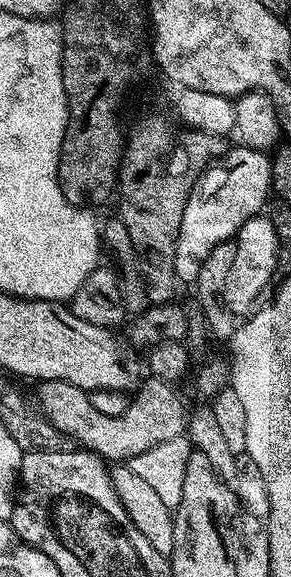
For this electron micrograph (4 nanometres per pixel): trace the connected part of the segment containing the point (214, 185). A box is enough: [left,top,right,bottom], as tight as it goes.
[175,148,272,283]

